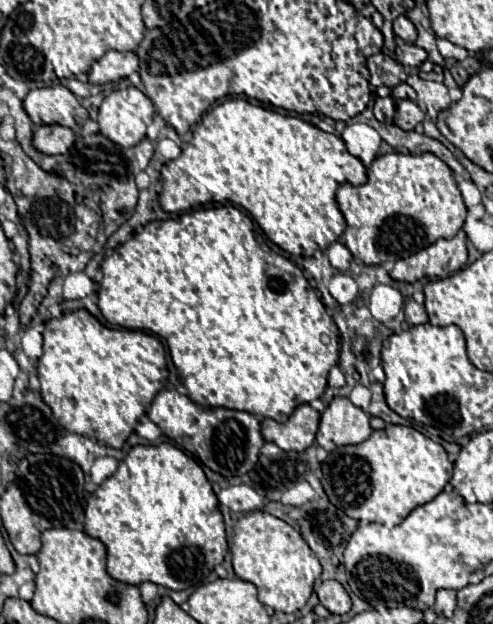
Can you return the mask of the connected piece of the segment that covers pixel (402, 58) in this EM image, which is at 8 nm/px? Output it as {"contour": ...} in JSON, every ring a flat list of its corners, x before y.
{"contour":[[401,44,397,46,395,54,397,54,397,62,409,70,419,68,427,60,427,52,415,44]]}

